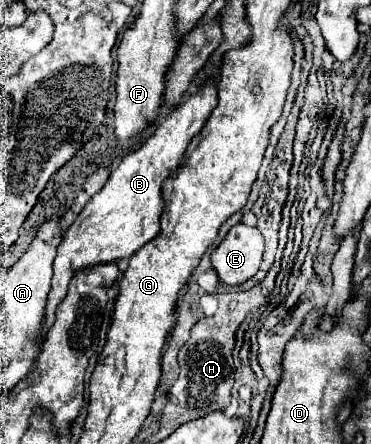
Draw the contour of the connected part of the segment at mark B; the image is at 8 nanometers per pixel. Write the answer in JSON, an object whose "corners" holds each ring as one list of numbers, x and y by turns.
{"corners":[[206,79,180,107,176,107,156,129,154,133,146,139,146,143,142,147,138,147,136,151,128,153,122,157,120,165,112,171,110,179,106,181,106,185,102,187,100,193,96,193,86,207,82,209,82,213,76,217,76,221,68,227,68,233,64,235,60,247,58,247,58,255,54,259,54,277,52,277,52,291,48,295,48,305,46,305,46,319,44,319,44,333,50,329,50,325,54,323,54,311,58,307,58,303,66,297,68,291,68,281,74,275,74,271,96,265,96,263,112,263,112,261,120,261,124,257,134,255,142,245,146,245,150,239,154,239,160,231,160,217,164,211,164,197,162,197,162,183,166,177,170,177,178,167,180,161,184,157,184,151,190,145,190,139,194,139,202,127,206,125,210,113,214,111,218,103,218,81]]}

